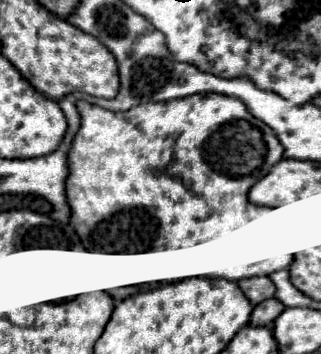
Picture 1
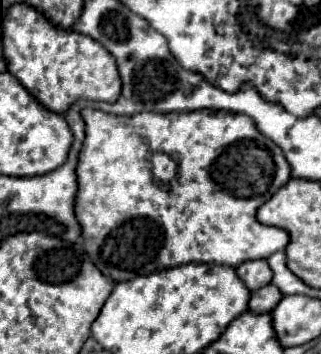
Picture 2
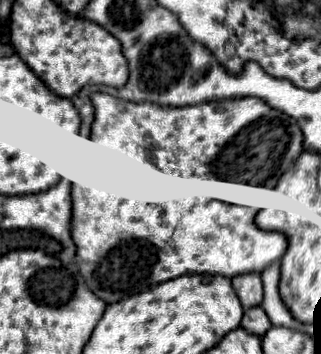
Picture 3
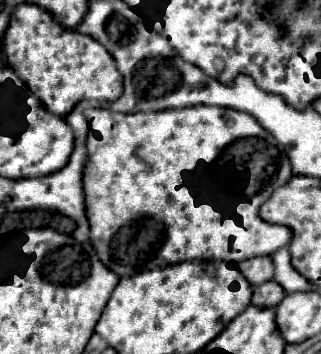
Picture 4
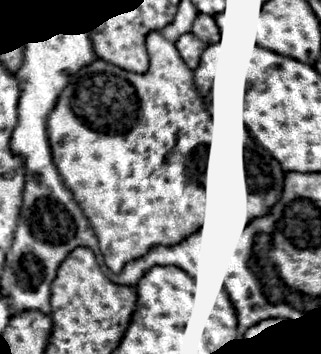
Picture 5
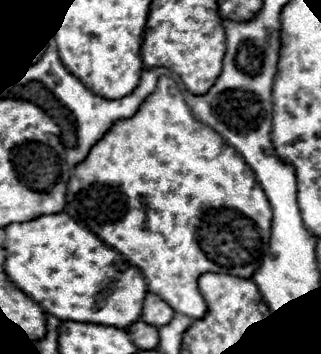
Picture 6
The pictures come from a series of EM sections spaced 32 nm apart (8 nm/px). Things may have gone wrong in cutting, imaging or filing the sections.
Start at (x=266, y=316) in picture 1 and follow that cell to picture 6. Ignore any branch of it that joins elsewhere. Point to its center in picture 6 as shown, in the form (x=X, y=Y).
(x=144, y=337)

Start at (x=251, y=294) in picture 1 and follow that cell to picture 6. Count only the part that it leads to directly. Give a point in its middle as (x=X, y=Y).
(x=156, y=312)

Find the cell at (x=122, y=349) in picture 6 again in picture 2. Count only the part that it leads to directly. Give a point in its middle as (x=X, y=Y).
(x=248, y=347)

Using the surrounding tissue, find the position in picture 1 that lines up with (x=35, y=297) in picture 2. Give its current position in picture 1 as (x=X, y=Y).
(x=42, y=318)

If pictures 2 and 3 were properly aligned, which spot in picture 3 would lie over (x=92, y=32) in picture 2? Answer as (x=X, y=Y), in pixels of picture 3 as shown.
(x=98, y=18)

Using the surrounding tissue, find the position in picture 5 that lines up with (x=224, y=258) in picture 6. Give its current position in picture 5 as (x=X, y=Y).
(x=116, y=82)

